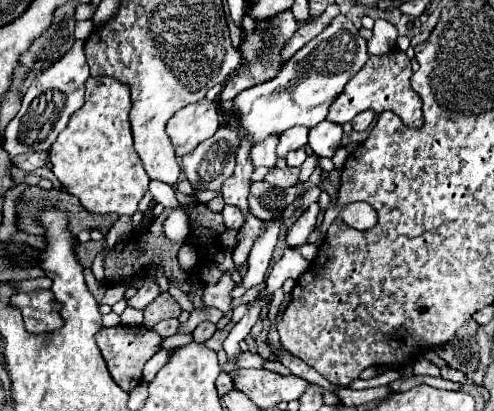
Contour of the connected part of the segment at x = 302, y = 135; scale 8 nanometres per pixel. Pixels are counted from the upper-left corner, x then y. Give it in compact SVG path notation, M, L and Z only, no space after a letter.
M293 127L293 129L287 129L285 133L281 133L279 145L277 145L277 157L285 159L289 151L305 147L307 145L307 133L309 131L301 129L301 127Z

